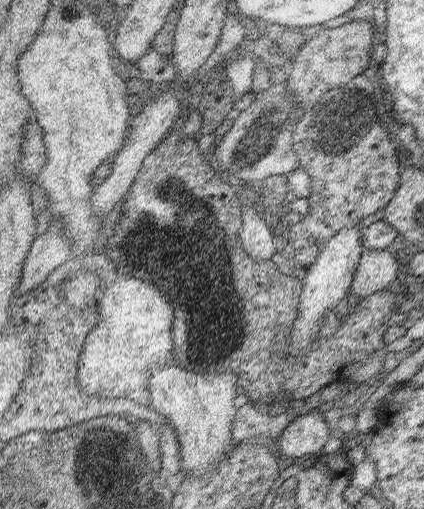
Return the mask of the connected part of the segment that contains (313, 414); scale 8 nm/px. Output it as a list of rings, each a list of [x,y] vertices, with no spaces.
[[[324,406],[304,412],[279,437],[281,451],[288,462],[322,452],[330,440],[330,423],[324,419]]]

